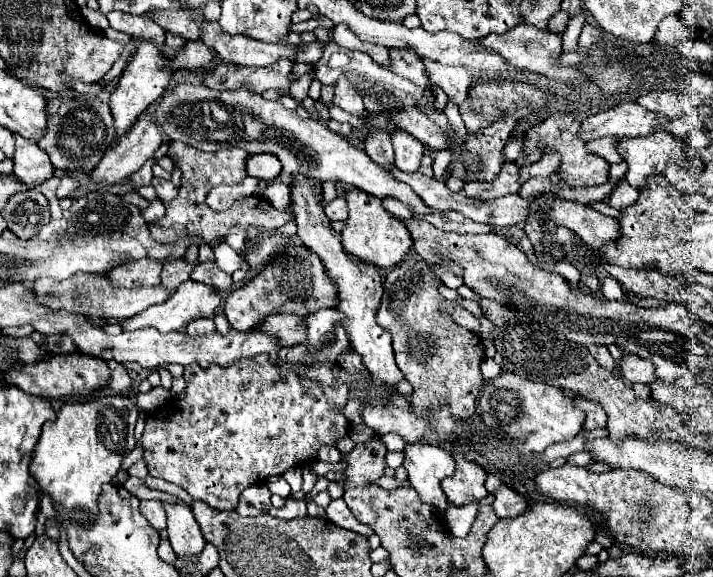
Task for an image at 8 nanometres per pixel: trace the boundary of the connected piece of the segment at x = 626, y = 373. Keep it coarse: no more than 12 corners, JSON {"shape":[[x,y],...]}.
{"shape":[[623,353],[619,369],[625,383],[651,383],[653,363]]}

